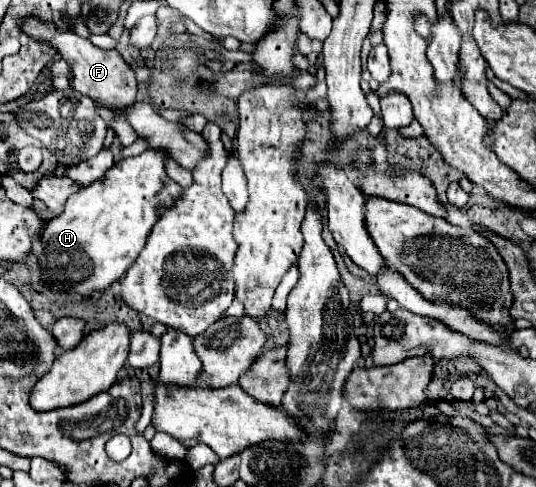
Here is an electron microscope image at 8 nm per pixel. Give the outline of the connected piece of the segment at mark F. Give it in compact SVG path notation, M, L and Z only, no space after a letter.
M28 19L22 27L28 35L38 37L46 43L50 43L54 49L58 49L58 55L72 67L72 79L70 79L70 87L86 97L90 97L92 101L112 109L114 115L126 111L126 107L132 107L136 103L136 91L138 91L138 81L134 75L134 69L124 61L124 57L112 49L112 51L104 51L96 45L92 45L90 39L82 39L76 33L58 33L52 25L44 25L40 21Z

